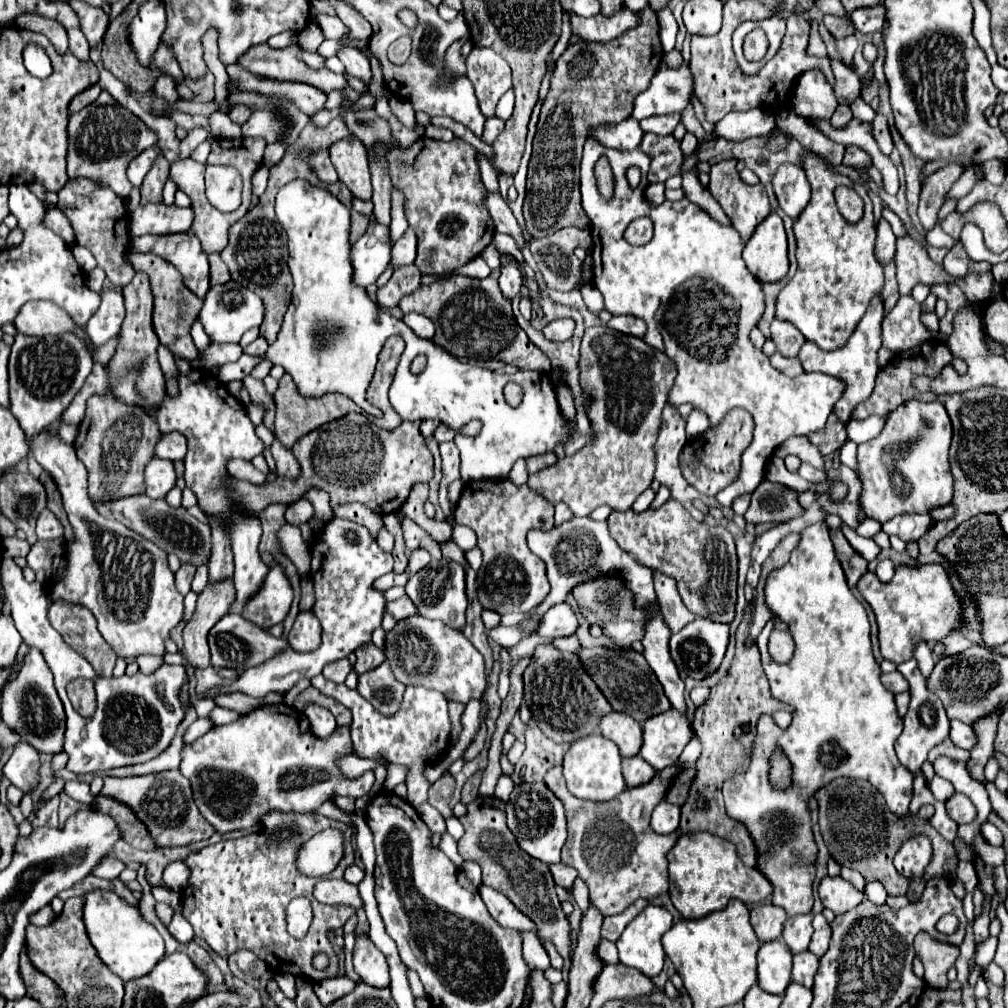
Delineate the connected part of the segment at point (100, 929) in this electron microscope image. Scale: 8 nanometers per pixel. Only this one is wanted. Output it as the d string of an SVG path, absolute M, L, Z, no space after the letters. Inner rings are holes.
M94 890L84 896L84 924L90 936L92 946L96 948L98 956L106 962L106 966L118 974L124 982L142 978L154 970L154 966L164 958L164 940L158 930L148 924L140 910L112 890Z

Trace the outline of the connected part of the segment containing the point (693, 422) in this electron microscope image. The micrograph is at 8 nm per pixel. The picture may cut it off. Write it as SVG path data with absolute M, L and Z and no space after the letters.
M693 410L687 418L685 428L687 439L692 440L698 437L709 426L710 422L706 414L700 410Z

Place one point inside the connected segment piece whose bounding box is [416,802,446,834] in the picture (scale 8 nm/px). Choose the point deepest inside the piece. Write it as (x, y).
(434, 819)

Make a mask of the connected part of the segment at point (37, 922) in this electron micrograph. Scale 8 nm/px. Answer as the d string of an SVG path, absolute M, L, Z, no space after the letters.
M46 906L46 908L42 908L42 910L38 912L38 916L32 916L32 924L34 924L34 926L48 926L54 918L56 918L54 910L52 910L50 906Z

